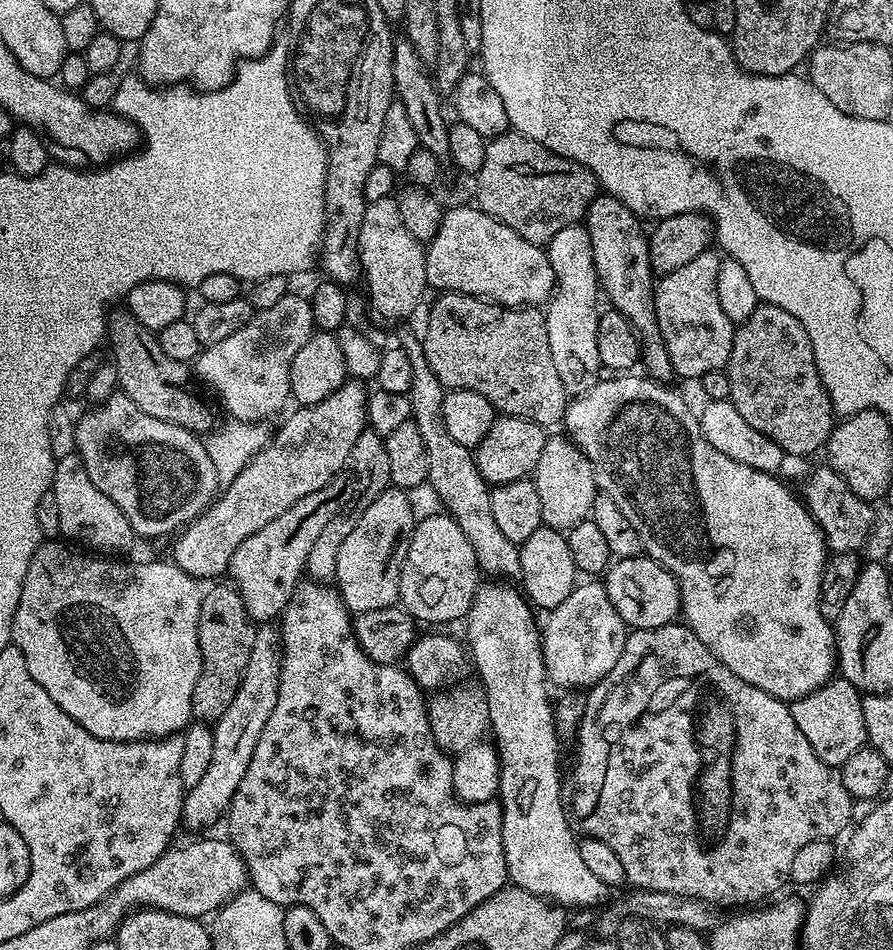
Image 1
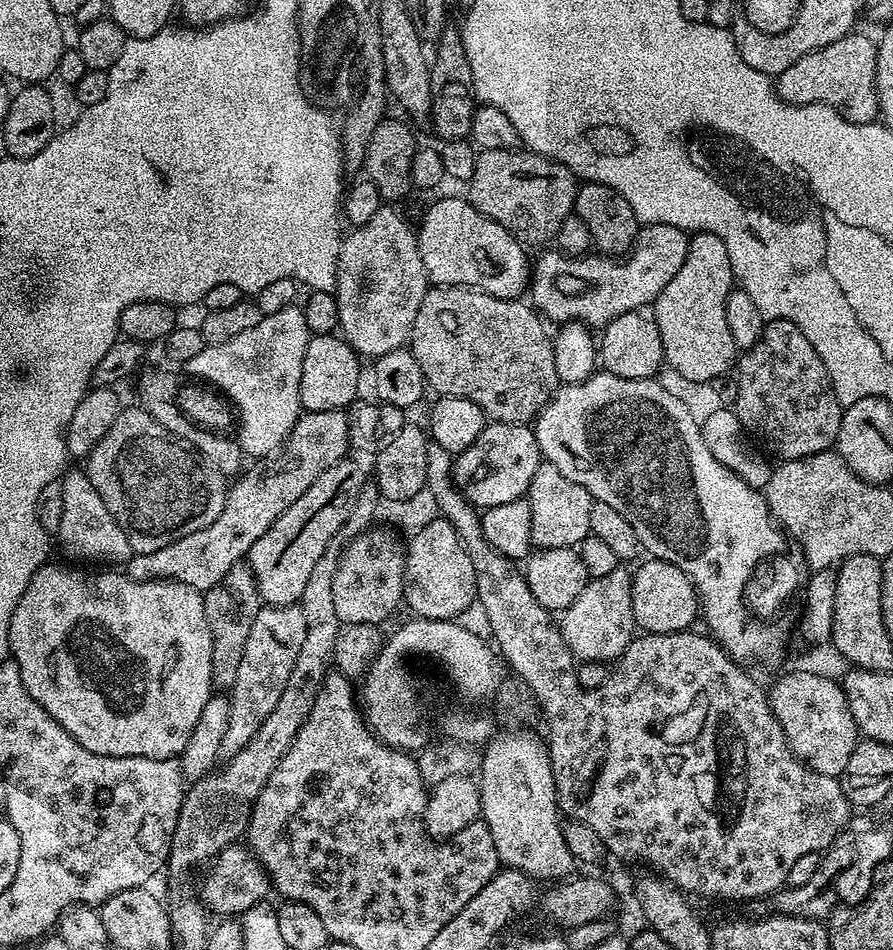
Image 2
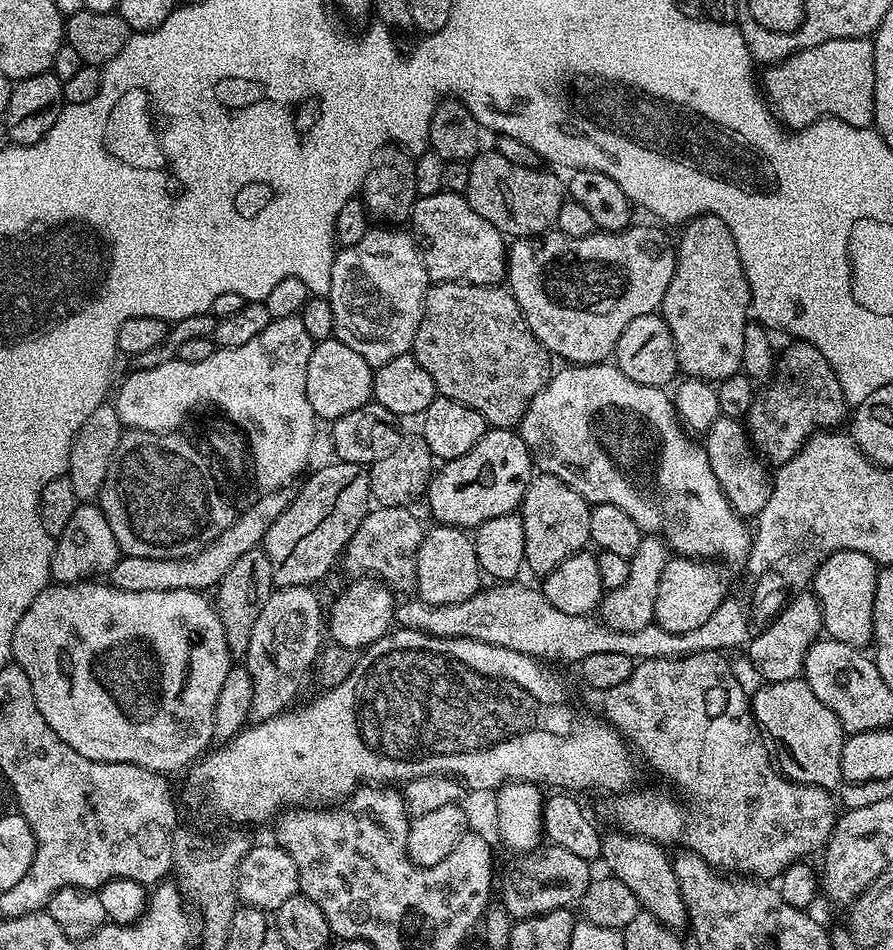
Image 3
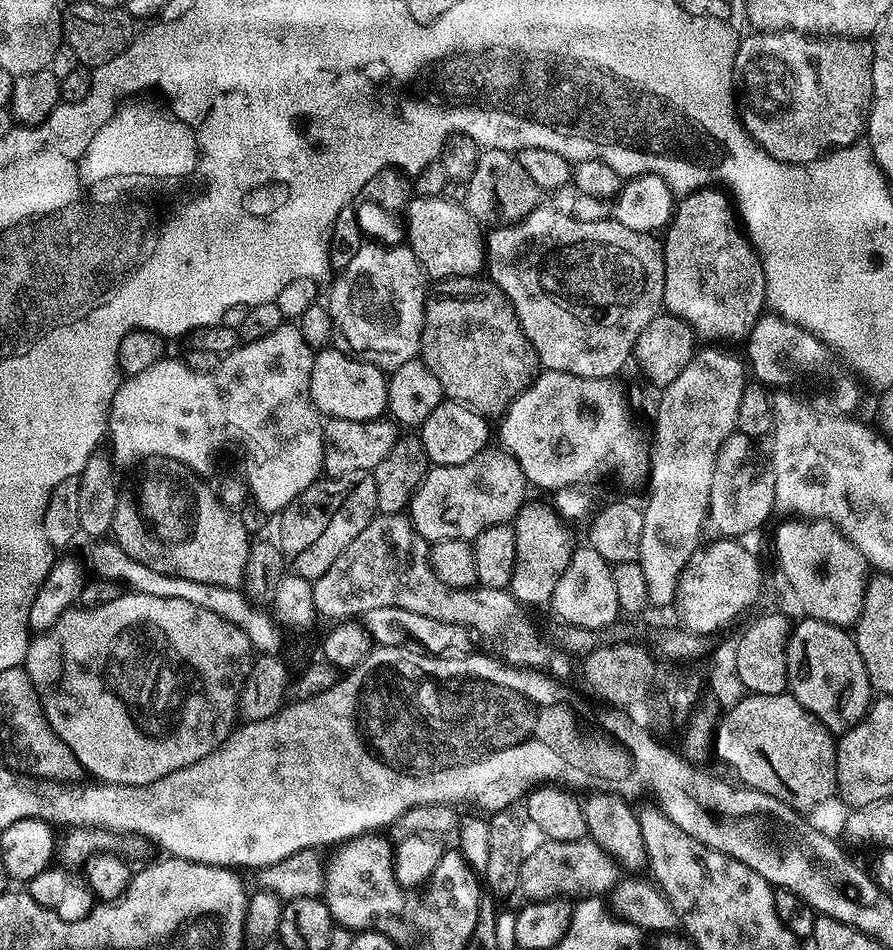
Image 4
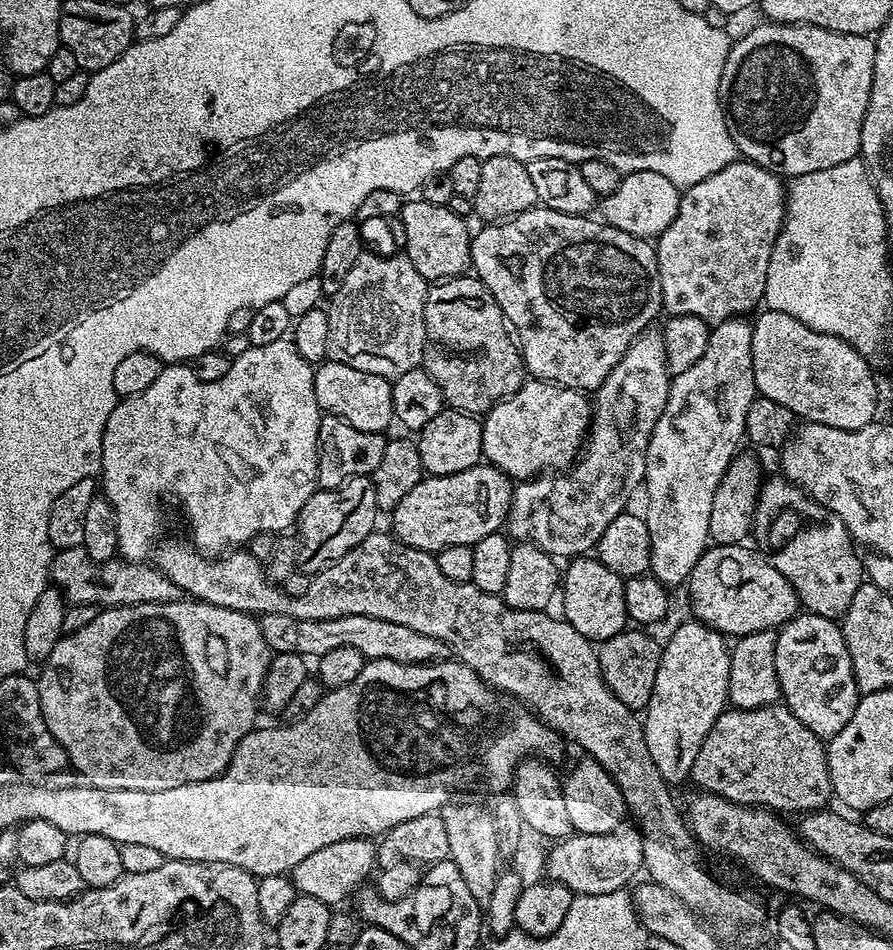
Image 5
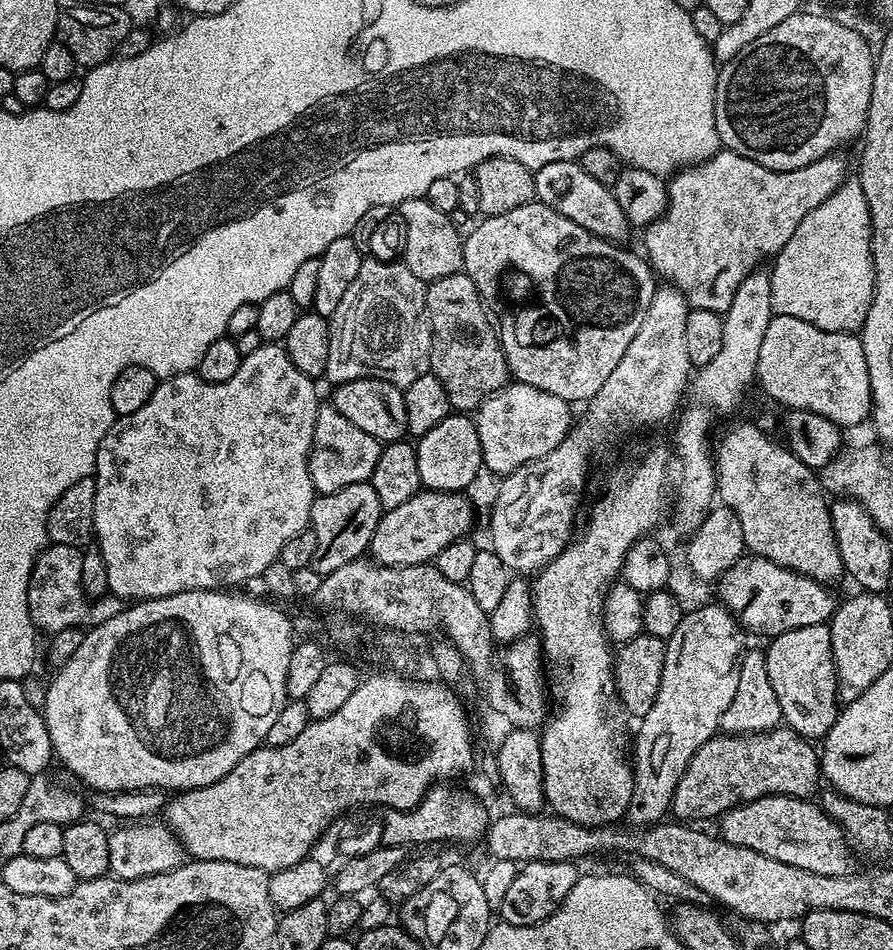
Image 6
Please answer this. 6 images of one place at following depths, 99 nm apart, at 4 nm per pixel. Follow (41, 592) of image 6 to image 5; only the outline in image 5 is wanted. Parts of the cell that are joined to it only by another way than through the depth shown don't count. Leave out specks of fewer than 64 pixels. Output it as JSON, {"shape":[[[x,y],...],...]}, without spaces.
{"shape":[[[84,547],[62,548],[52,557],[50,580],[64,593],[69,605],[94,604],[104,608],[124,608],[127,604],[161,604],[185,599],[185,592],[165,578],[156,567],[113,558],[94,561]]]}

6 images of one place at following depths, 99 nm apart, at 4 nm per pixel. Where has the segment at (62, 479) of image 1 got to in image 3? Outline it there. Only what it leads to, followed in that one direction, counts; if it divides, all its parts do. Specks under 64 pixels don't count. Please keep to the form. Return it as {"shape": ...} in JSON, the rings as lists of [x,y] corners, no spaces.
{"shape":[[[92,502],[77,503],[70,522],[66,522],[66,530],[55,537],[55,542],[51,579],[58,584],[79,584],[103,577],[122,557],[114,530],[110,530],[110,522],[106,522],[106,514]]]}

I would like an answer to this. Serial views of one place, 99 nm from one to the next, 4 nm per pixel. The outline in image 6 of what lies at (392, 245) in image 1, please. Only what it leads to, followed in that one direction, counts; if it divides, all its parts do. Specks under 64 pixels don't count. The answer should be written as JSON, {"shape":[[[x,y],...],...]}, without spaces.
{"shape":[[[365,258],[362,270],[358,270],[358,278],[350,282],[346,294],[342,294],[342,302],[338,302],[338,310],[334,310],[334,314],[328,320],[330,358],[326,362],[324,376],[332,379],[333,385],[373,376],[405,389],[410,386],[410,382],[414,382],[414,378],[429,375],[432,367],[432,327],[428,325],[428,318],[425,315],[425,295],[425,281],[410,274],[410,270],[402,262]]]}

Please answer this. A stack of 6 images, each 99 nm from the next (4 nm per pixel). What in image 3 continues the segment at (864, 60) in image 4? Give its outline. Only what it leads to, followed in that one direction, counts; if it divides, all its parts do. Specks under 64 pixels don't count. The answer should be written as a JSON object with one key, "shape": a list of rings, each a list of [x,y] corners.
{"shape":[[[871,39],[822,42],[795,52],[763,71],[763,95],[785,129],[806,128],[821,118],[841,120],[859,128],[867,128],[875,121],[874,43]]]}

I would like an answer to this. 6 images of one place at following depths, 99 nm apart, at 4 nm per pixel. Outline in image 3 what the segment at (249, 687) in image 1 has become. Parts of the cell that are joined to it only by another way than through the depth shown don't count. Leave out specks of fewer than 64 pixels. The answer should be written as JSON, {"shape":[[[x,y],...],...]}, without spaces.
{"shape":[[[311,587],[276,588],[266,606],[262,606],[254,630],[250,630],[246,667],[254,682],[253,721],[269,720],[285,711],[300,692],[304,672],[313,671],[322,647],[320,632],[322,636],[326,620],[322,612],[320,616],[320,600],[312,592],[315,591]]]}

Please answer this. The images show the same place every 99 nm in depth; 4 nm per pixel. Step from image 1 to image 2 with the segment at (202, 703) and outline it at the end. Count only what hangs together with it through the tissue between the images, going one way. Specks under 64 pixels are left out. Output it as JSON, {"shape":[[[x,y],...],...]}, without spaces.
{"shape":[[[246,562],[236,563],[217,585],[203,593],[203,598],[206,622],[214,642],[212,683],[217,689],[230,690],[234,686],[234,678],[238,678],[238,665],[242,662],[242,650],[246,650],[246,638],[250,638],[250,626],[254,626],[254,618],[262,606],[252,567]]]}

